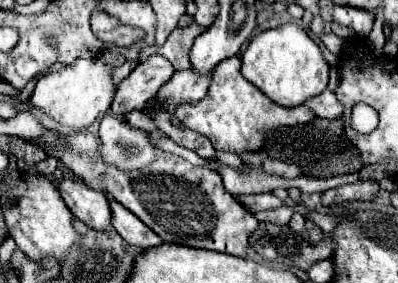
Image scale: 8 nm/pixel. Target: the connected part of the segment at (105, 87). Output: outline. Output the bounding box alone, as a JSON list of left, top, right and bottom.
[29,58,117,130]

